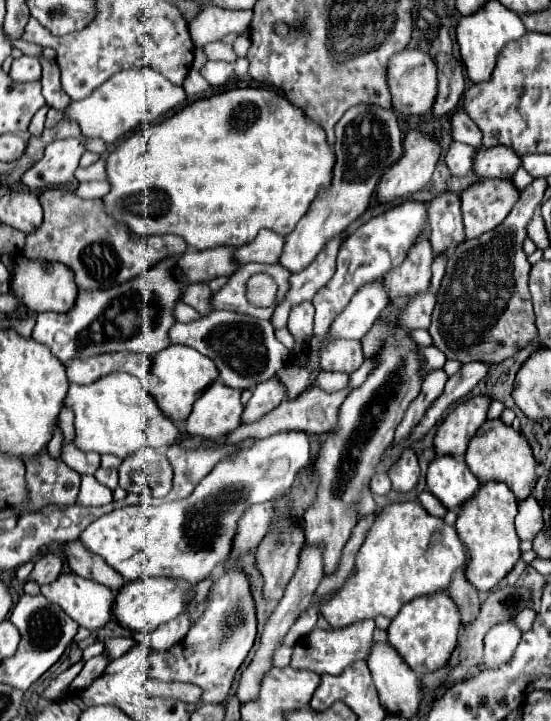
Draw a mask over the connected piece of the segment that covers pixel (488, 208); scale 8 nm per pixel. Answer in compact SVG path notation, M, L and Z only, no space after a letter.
M482 179L468 187L462 195L462 215L468 239L478 239L482 233L496 229L512 211L520 193L512 181Z

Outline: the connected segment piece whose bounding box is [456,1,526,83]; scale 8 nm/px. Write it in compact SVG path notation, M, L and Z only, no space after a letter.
M488 1L478 13L462 17L456 29L456 39L460 45L460 57L466 65L466 73L470 77L472 83L484 83L492 77L496 59L502 51L502 47L508 41L516 41L526 33L524 23L520 19L520 15L512 13L508 7L500 5L498 1Z

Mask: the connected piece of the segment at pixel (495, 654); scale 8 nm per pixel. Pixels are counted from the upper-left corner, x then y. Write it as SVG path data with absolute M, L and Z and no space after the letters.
M514 621L494 625L488 631L486 639L484 639L484 643L486 643L486 647L484 647L484 663L488 667L500 667L500 665L508 663L512 659L514 649L520 643L520 635L522 633L518 631Z

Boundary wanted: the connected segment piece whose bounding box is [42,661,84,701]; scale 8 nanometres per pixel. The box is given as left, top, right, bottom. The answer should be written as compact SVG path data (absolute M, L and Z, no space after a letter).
M74 663L72 667L68 667L66 671L62 671L56 679L50 681L50 685L42 691L42 697L46 697L48 701L58 701L60 695L64 695L68 691L68 685L72 683L72 679L80 673L80 669L84 667L84 663Z

